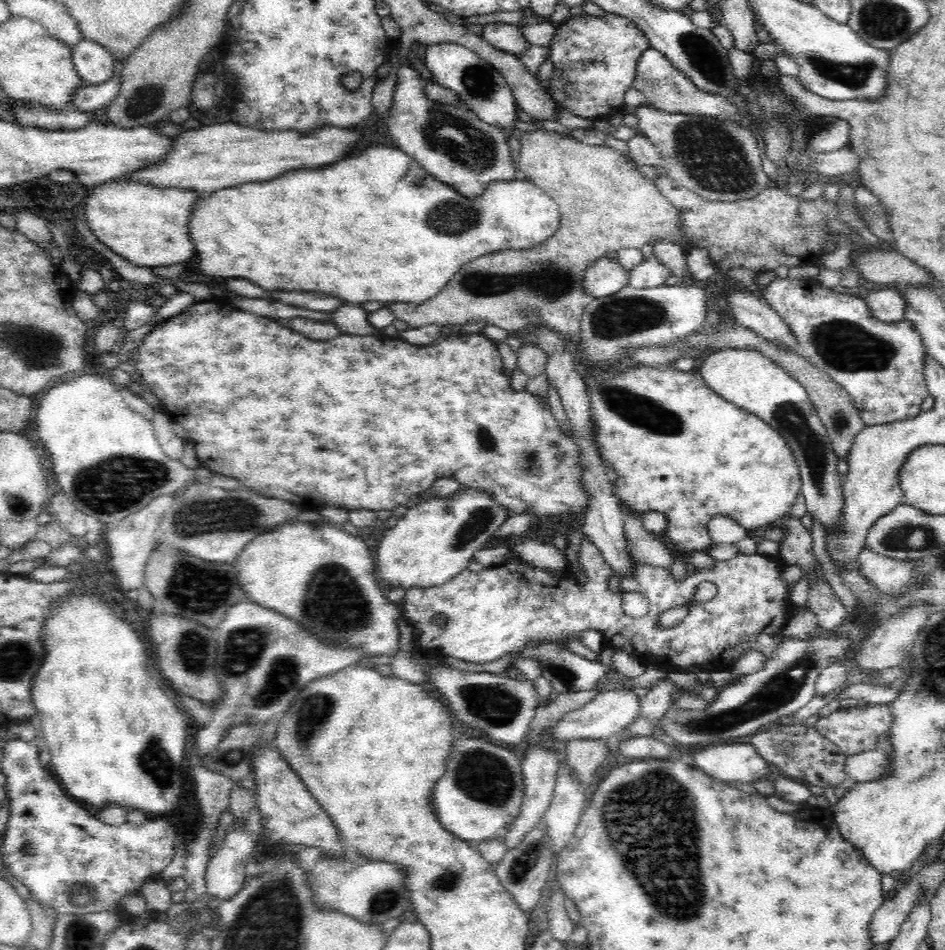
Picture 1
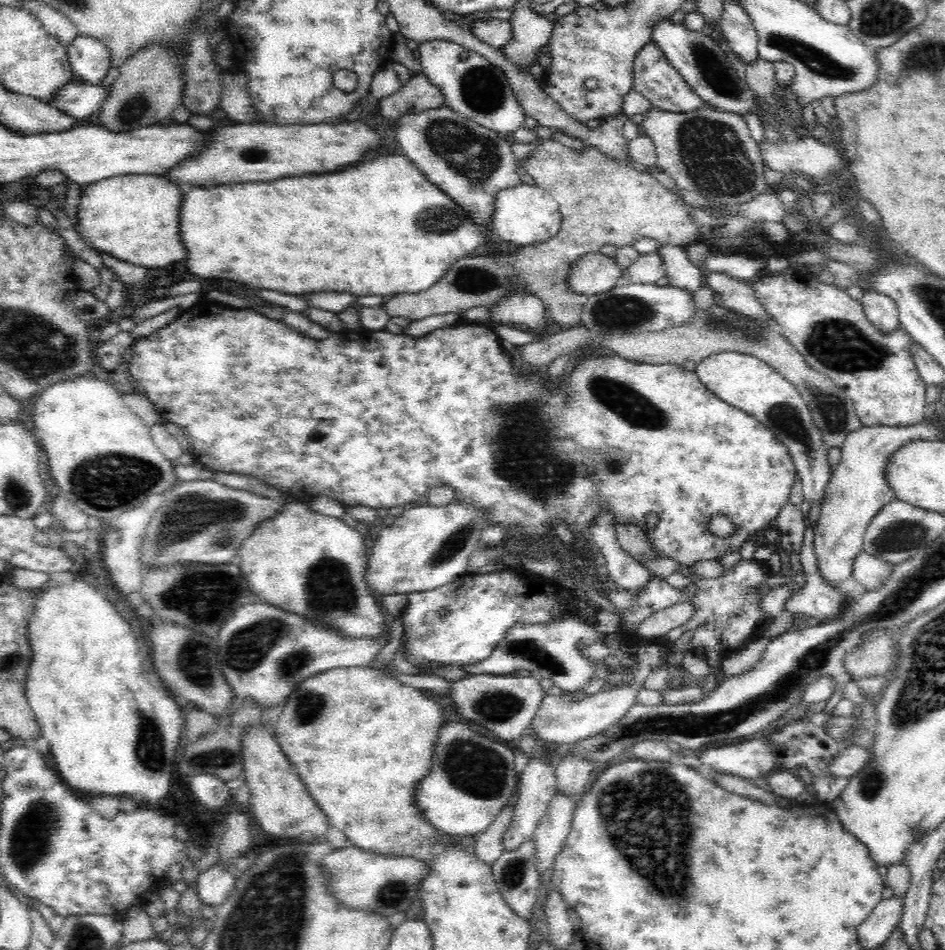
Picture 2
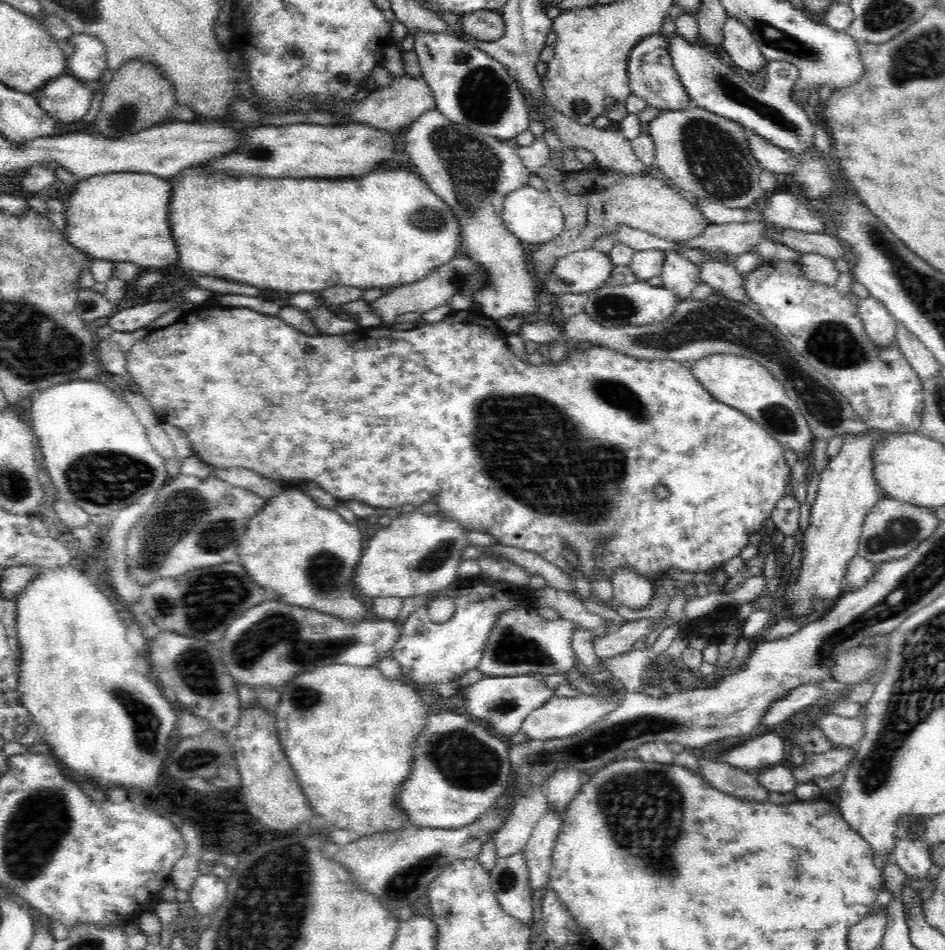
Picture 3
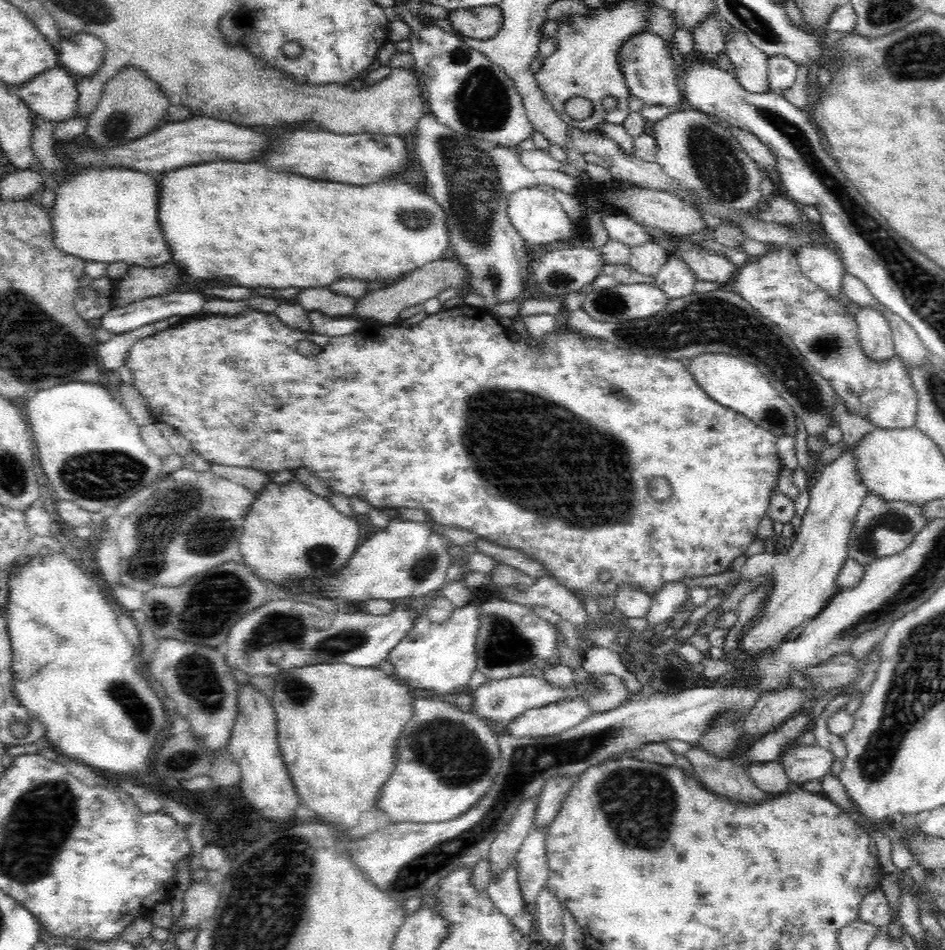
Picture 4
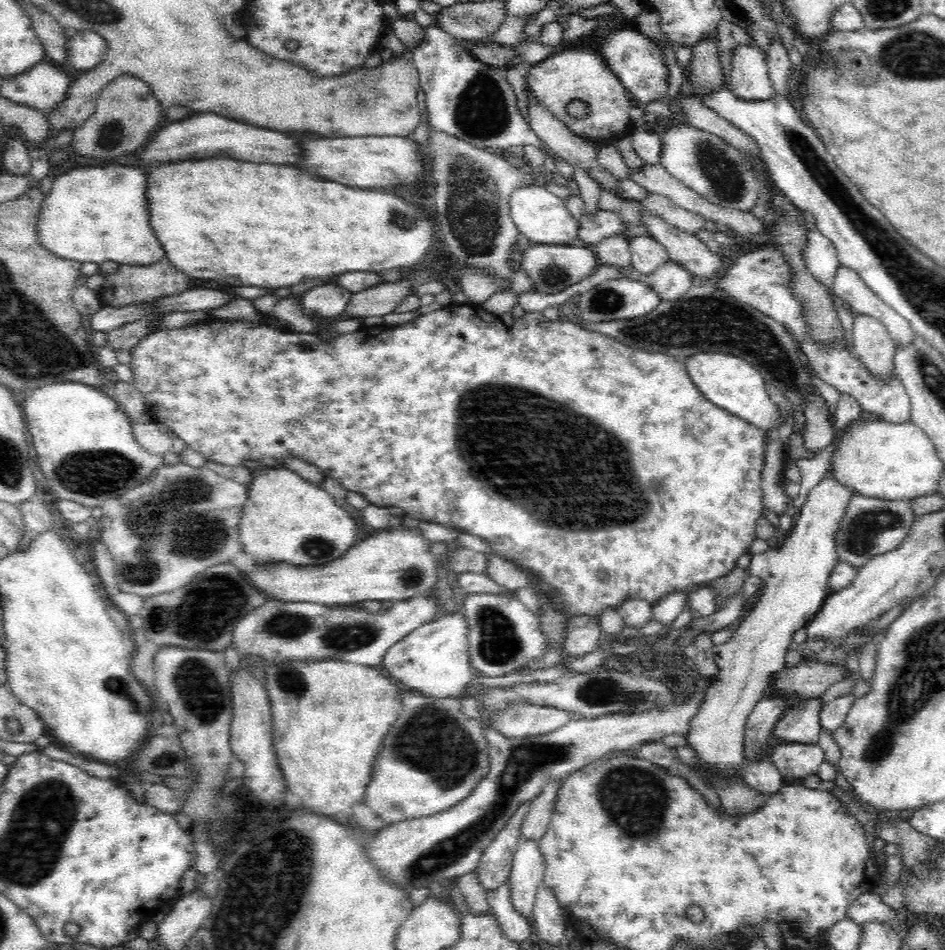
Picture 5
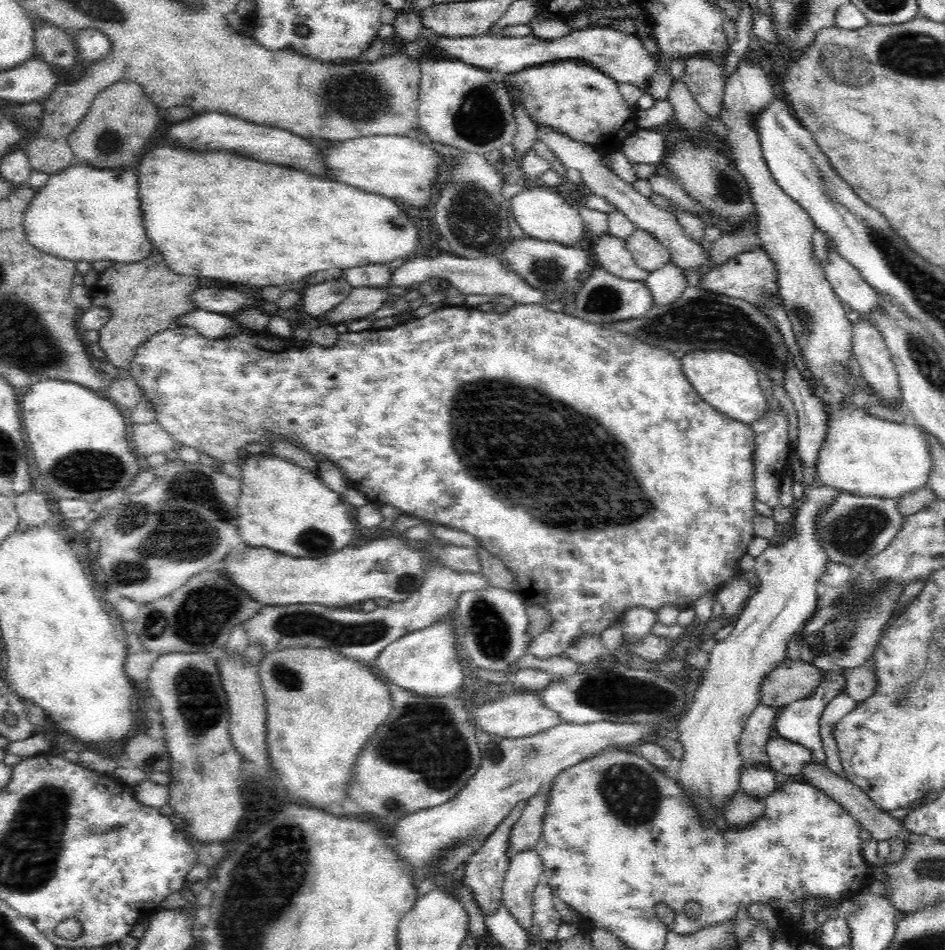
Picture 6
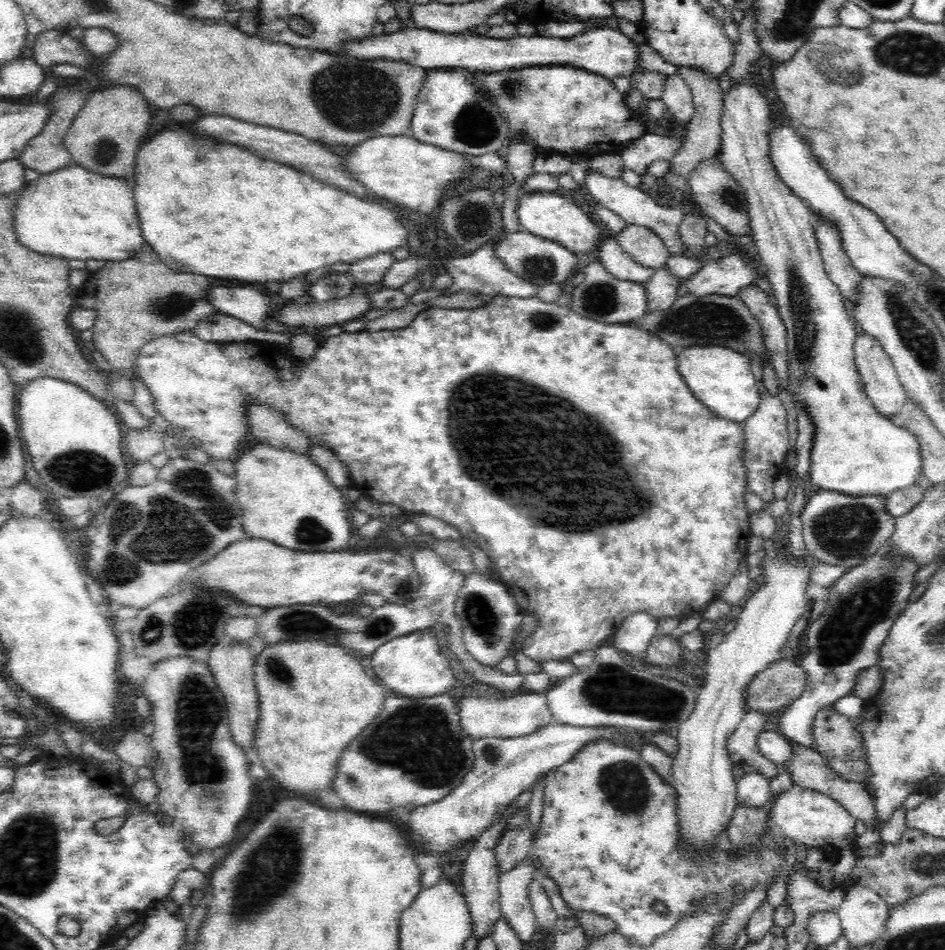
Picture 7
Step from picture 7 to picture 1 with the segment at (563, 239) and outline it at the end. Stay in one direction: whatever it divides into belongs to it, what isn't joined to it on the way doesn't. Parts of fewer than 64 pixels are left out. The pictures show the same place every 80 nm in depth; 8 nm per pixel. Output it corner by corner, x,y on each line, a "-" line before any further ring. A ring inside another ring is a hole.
374,144
360,150
356,156
348,155
335,163
324,167
298,169
285,172
272,180
249,182
238,186
220,189
212,193
198,193
194,212
190,216
190,239
198,252
198,266
208,276
224,276
224,278
246,278
266,290
302,290
302,292
324,292
334,298
344,300
346,304
364,304
364,302
382,302
385,306
394,302
424,304
452,280
452,276
468,262
505,250
531,249
542,244
556,234
560,224
559,206
551,196
528,179
512,179
496,181
487,186
482,195
466,197
460,195
446,183
434,178
420,166
410,155
399,150
397,146

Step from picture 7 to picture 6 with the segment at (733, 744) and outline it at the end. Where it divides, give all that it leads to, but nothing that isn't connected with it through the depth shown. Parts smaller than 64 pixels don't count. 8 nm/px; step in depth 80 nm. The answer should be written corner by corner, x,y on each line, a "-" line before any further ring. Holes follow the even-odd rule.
760,703
746,720
738,740
738,749
744,762
743,768
759,766
771,768
766,754
766,742
776,722
776,716
778,707

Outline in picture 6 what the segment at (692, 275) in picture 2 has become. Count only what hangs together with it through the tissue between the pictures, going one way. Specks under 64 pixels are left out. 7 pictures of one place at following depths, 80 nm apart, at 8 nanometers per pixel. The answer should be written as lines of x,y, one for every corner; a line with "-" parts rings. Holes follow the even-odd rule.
672,262
647,274
644,281
652,292
654,305
672,304
682,296
688,284
684,269

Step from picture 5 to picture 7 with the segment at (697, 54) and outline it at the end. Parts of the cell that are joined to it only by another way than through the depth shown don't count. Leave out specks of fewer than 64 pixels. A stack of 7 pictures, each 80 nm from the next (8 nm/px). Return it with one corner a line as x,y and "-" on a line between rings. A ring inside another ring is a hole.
688,66
679,68
679,76
690,87
696,114
694,114
694,118
686,125
686,140
682,148
669,159
670,168
666,174
667,178
664,180
664,192
667,200
670,200
670,202
680,202
684,198
684,192
691,192
688,184
691,172
695,170
702,159
712,158
719,153
723,133
721,118
723,115
724,99
722,98
723,94
720,89
719,80
713,78
700,68
689,68

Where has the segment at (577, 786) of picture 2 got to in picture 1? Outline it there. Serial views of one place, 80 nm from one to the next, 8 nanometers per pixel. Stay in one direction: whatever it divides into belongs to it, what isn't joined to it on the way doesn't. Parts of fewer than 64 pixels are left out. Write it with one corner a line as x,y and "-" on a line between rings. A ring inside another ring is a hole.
572,739
566,744
565,763
573,769
572,775
588,786
596,768
608,756
608,742
602,739

